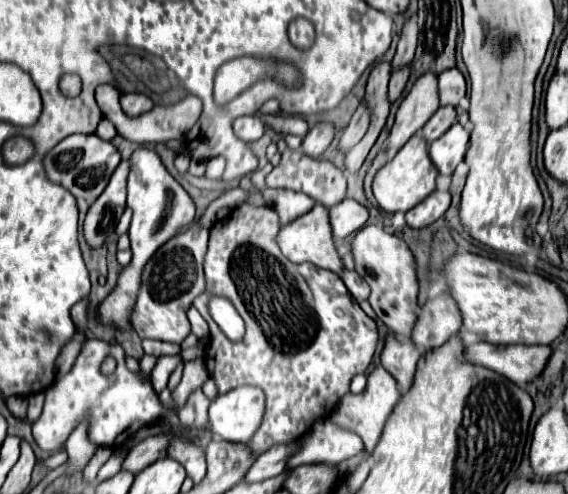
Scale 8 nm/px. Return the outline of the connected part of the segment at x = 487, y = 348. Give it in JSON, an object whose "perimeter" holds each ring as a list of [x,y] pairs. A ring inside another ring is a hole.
{"perimeter":[[[477,342],[465,346],[465,360],[491,368],[525,388],[545,370],[551,352],[551,346],[495,346],[489,342]]]}

